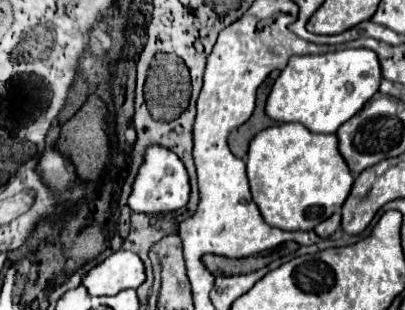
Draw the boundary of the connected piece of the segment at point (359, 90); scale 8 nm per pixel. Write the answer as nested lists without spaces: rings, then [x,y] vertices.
[[[342,49],[324,55],[292,57],[272,85],[266,113],[274,121],[304,123],[314,133],[336,133],[342,123],[352,119],[378,93],[380,81],[380,61],[372,49]]]

